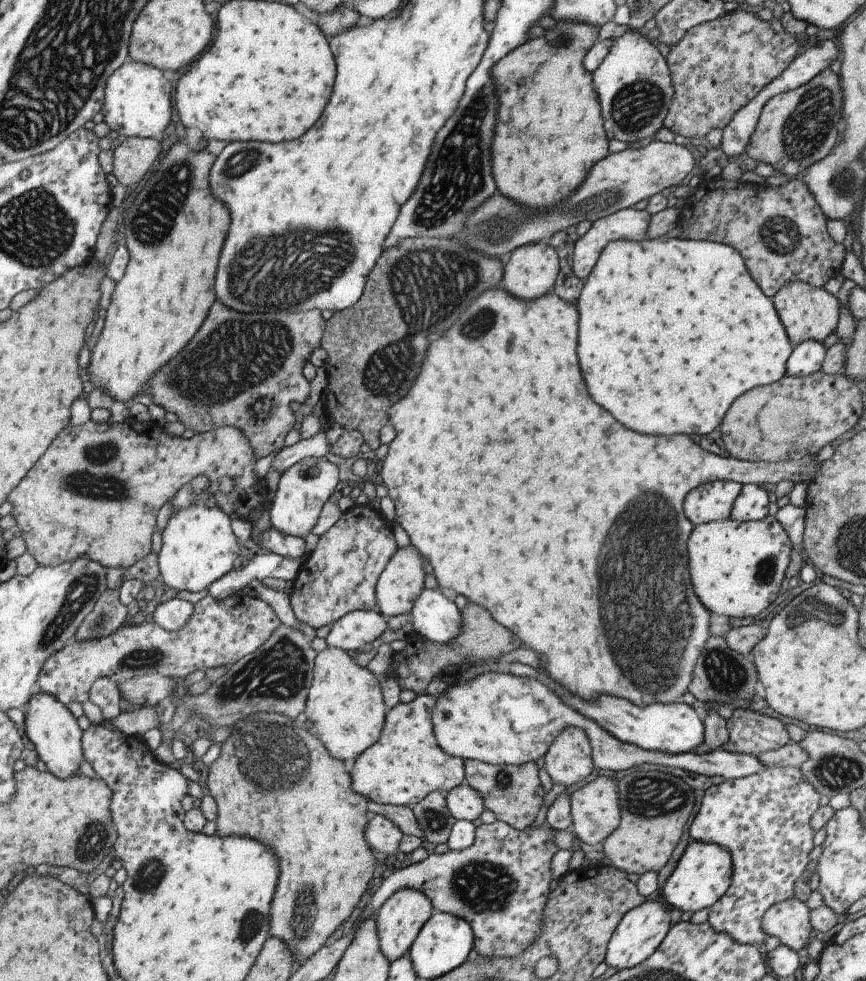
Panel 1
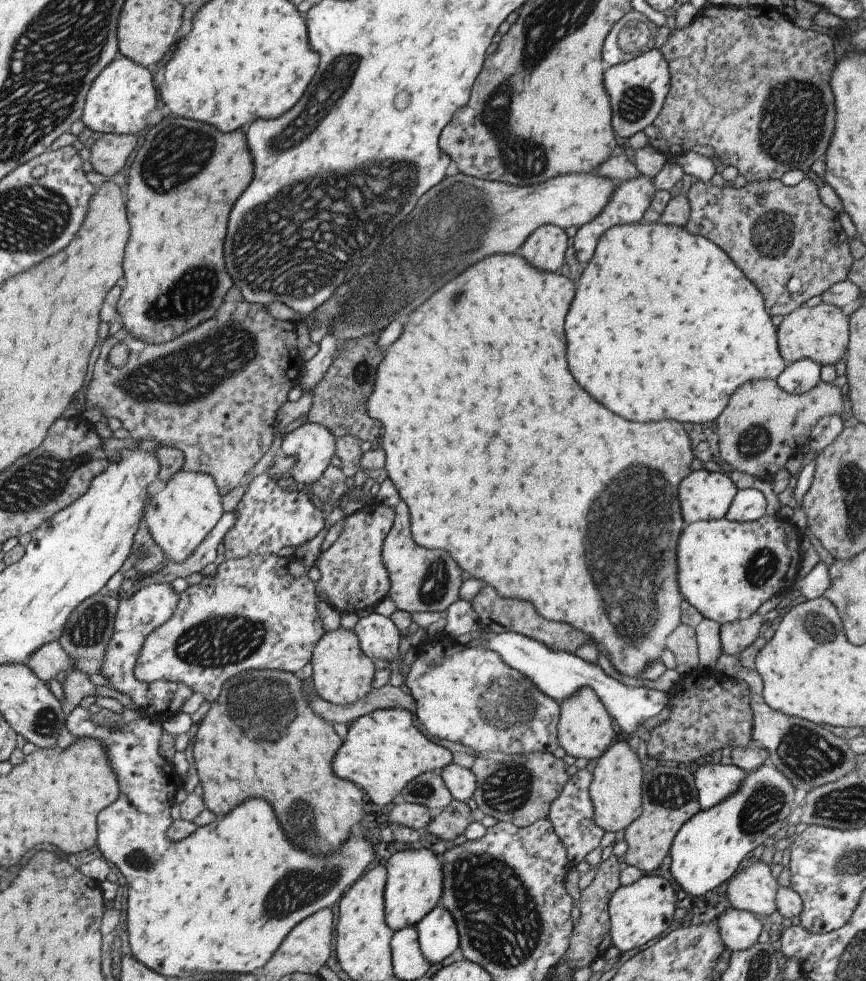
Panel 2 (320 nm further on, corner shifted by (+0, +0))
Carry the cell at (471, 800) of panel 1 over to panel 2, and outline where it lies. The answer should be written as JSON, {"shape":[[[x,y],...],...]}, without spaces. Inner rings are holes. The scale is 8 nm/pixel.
{"shape":[[[457,759],[446,764],[439,773],[453,799],[464,802],[472,796],[476,778],[465,761]]]}

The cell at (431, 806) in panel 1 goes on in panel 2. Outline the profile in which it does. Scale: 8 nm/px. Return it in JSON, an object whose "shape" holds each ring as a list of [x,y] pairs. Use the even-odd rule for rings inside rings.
{"shape":[[[436,771],[424,772],[414,776],[405,787],[399,791],[396,801],[417,803],[428,808],[430,817],[433,818],[450,803],[452,796],[445,783]]]}

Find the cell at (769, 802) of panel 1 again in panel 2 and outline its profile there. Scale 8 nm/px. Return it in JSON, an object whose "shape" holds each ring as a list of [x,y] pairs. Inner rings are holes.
{"shape":[[[706,763],[695,766],[692,772],[697,791],[698,805],[701,810],[710,809],[715,803],[732,795],[746,775],[735,765]]]}

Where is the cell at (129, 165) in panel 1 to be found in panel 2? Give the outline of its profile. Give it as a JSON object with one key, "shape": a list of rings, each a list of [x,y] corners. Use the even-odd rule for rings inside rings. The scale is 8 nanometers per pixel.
{"shape":[[[103,134],[90,149],[89,162],[93,170],[110,179],[127,166],[135,148],[136,135]]]}

